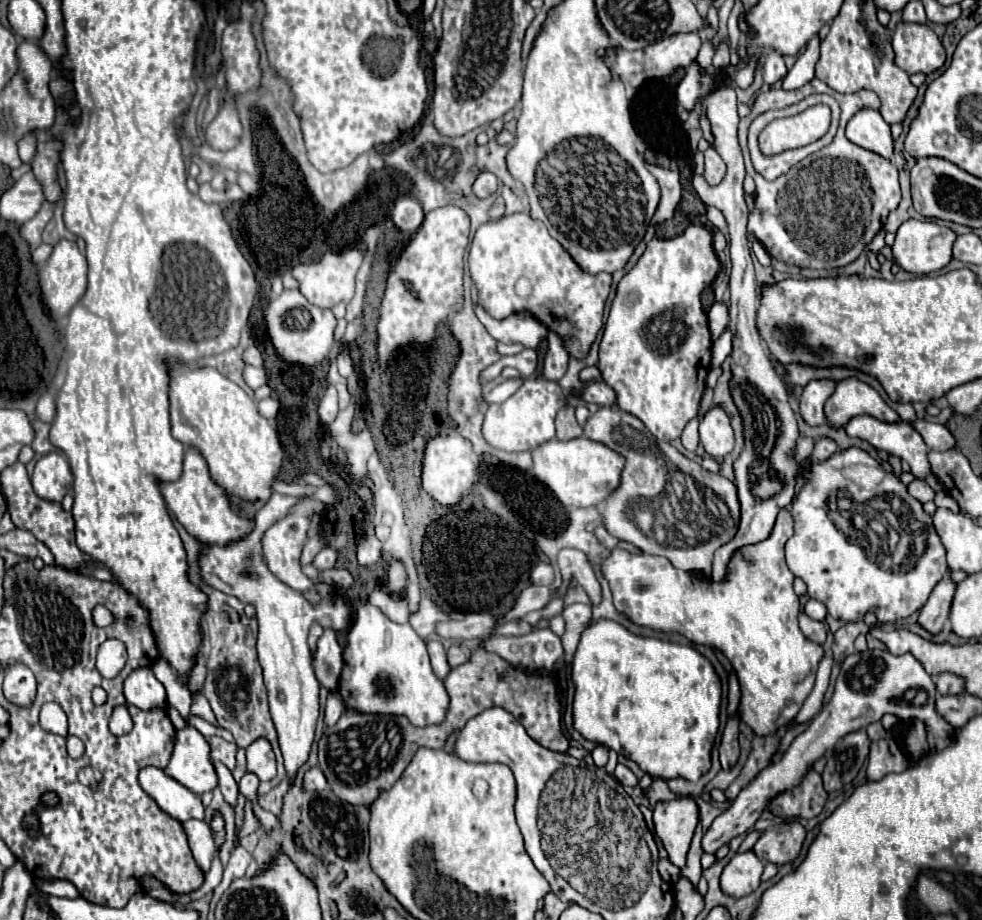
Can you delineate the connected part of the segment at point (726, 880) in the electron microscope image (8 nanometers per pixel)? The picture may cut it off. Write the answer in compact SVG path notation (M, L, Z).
M752 851L734 855L720 875L722 893L738 899L756 891L760 887L762 871L764 871L764 863Z

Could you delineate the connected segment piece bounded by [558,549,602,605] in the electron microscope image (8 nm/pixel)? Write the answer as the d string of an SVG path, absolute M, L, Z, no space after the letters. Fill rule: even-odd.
M562 549L558 553L558 567L562 573L562 583L568 585L570 581L576 581L584 587L588 593L592 605L598 605L602 601L602 587L600 581L594 575L594 569L590 567L586 555L578 549Z

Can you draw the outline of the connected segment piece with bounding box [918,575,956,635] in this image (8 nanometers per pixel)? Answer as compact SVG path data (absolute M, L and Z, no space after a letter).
M946 575L932 591L932 595L928 597L926 605L920 611L918 623L920 627L924 627L928 633L938 635L948 619L950 613L950 605L952 605L952 597L956 591L956 583L950 581L950 577Z

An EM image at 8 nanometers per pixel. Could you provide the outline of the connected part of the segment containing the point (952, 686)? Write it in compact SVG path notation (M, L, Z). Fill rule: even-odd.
M942 673L936 679L936 689L940 695L958 695L964 691L964 681L958 675L950 675L950 673Z

